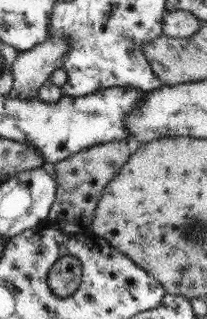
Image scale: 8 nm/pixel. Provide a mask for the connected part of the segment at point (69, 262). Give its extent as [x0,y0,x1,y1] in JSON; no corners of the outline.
[46,254,81,298]

